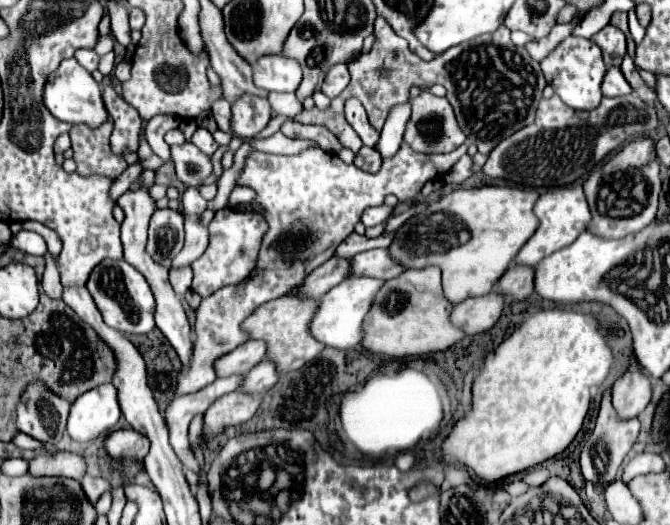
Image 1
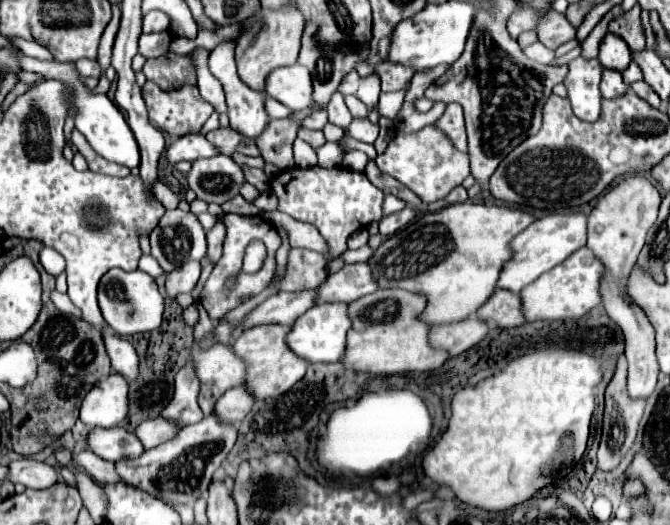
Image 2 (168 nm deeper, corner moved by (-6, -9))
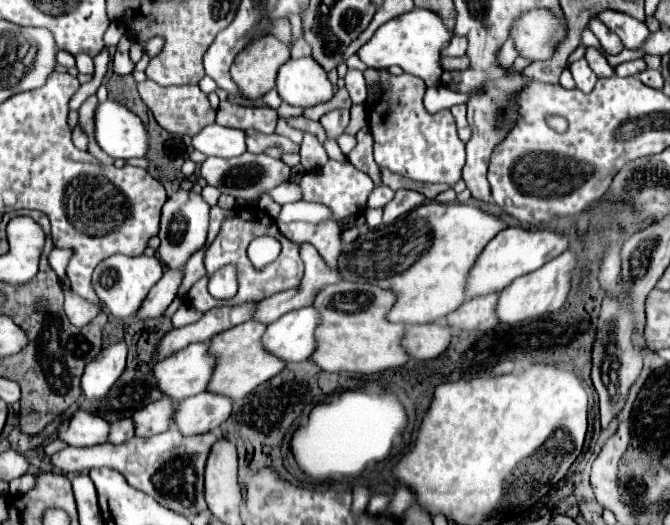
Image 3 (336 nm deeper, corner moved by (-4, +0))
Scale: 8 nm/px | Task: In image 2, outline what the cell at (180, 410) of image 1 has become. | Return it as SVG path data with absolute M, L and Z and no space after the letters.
M156 417L156 419L140 423L134 433L142 441L144 449L154 449L154 447L158 447L158 445L174 439L180 433L180 429L182 429L180 423L164 419L164 417Z

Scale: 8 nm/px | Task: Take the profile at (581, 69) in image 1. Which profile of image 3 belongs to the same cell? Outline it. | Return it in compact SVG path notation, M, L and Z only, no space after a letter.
M584 58L576 60L574 64L570 64L570 72L572 72L574 80L576 80L576 88L580 88L586 94L592 92L592 88L596 86L598 76L590 70L590 66L588 66L588 62Z

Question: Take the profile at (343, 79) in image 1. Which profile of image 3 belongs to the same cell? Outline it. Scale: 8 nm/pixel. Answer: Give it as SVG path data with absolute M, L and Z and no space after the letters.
M332 110L320 118L320 124L326 130L326 136L334 140L346 132L348 122L350 122L350 114L342 114L342 110Z

